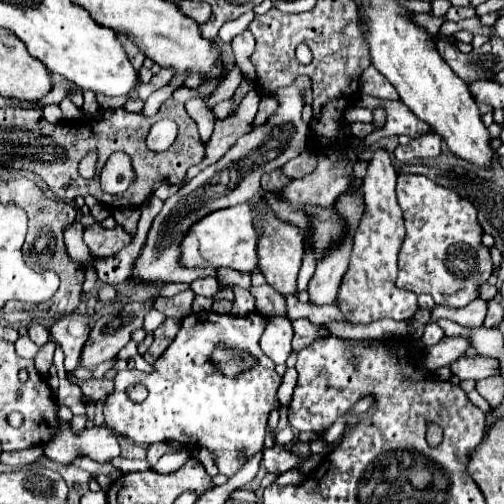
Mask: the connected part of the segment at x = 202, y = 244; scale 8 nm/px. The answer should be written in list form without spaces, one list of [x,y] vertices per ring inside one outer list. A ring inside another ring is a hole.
[[[251,202],[239,204],[233,208],[217,210],[197,222],[181,244],[181,264],[183,266],[201,266],[201,268],[217,268],[227,266],[239,272],[253,272],[257,268],[257,244],[259,244],[259,230],[255,228],[253,214],[257,206]]]

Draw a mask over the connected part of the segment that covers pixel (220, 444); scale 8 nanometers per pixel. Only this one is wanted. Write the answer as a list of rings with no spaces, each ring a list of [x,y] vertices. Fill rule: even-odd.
[[[199,312],[183,318],[179,334],[155,360],[155,370],[151,374],[135,368],[117,372],[115,392],[107,398],[103,408],[105,426],[141,446],[169,440],[205,446],[217,454],[219,472],[231,478],[247,458],[263,448],[267,418],[271,410],[279,408],[275,394],[283,378],[275,372],[275,364],[259,348],[265,324],[267,322],[259,312],[251,312],[243,318]],[[217,346],[227,346],[233,352],[241,352],[241,356],[249,354],[255,364],[235,378],[229,378],[211,362]],[[131,384],[147,388],[149,396],[141,404],[127,402],[125,390]]]

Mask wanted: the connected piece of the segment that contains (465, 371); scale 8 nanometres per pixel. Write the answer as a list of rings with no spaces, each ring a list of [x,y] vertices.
[[[463,356],[451,364],[451,372],[459,380],[467,380],[467,378],[481,380],[481,378],[489,378],[489,376],[499,376],[501,366],[499,366],[499,360],[495,360],[495,358],[485,358],[485,356],[467,358],[467,356]]]

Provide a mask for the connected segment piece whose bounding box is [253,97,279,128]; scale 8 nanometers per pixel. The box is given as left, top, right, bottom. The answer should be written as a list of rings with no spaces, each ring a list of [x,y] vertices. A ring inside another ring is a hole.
[[[262,98],[259,104],[258,112],[253,122],[253,127],[255,128],[264,124],[267,118],[269,118],[269,116],[271,116],[271,114],[277,110],[278,106],[278,102],[273,100],[273,98]]]

